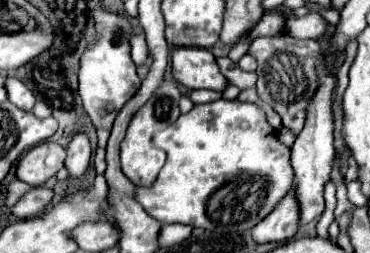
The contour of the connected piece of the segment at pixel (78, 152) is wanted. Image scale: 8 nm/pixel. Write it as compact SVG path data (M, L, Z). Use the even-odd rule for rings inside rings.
M76 133L72 137L72 141L68 143L68 149L66 149L66 169L70 171L70 175L74 177L80 177L88 165L90 165L90 155L92 155L92 149L90 149L90 141L88 141L88 135L86 133Z

